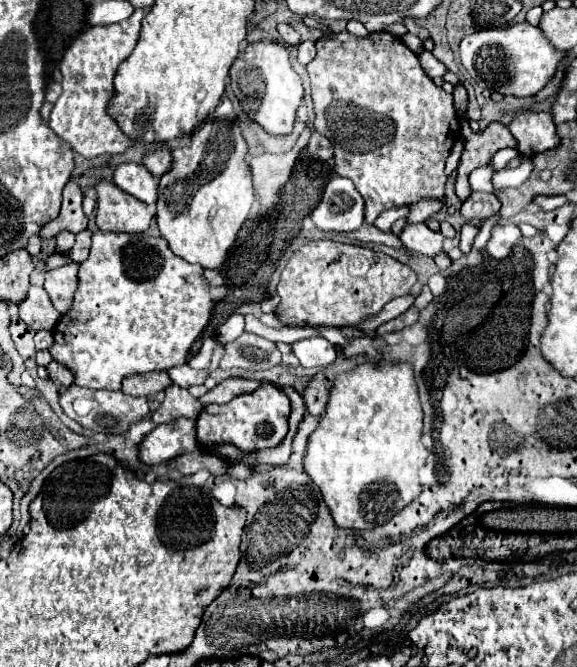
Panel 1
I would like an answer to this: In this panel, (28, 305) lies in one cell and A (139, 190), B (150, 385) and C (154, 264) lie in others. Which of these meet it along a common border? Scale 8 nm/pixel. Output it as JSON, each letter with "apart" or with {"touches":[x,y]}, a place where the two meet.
{"A":"apart","B":"apart","C":{"touches":[57,322]}}

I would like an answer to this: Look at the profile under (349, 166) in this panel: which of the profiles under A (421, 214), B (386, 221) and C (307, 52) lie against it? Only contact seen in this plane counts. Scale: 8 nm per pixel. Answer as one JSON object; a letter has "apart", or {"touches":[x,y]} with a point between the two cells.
{"A":{"touches":[424,199]},"B":{"touches":[388,209]},"C":{"touches":[315,53]}}

